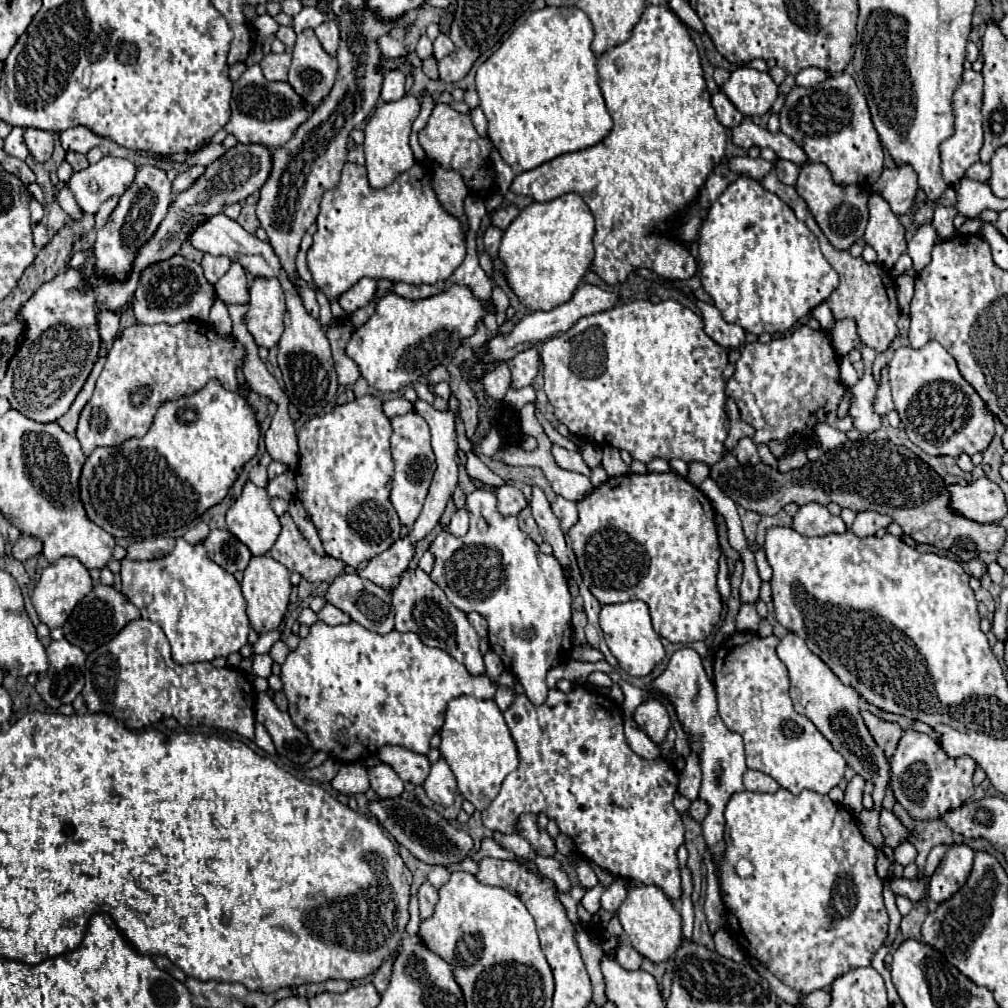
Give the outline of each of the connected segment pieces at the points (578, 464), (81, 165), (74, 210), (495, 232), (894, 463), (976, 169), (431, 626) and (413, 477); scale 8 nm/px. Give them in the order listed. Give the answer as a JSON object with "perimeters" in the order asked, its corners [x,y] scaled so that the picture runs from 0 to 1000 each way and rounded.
{"perimeters":[[[[548,441],[548,451],[550,451],[552,459],[554,459],[558,465],[573,467],[573,469],[577,469],[577,471],[581,471],[581,473],[585,471],[583,461],[579,459],[579,455],[577,455],[577,451],[575,451],[573,447],[563,447],[563,445],[556,443],[556,441]]],[[[67,152],[67,154],[65,154],[65,160],[73,166],[73,170],[85,168],[85,166],[89,164],[87,158],[85,158],[85,154],[81,154],[81,152]]],[[[63,184],[60,189],[58,189],[58,193],[56,193],[56,197],[58,197],[58,201],[60,201],[60,205],[71,215],[71,217],[79,217],[79,213],[81,213],[81,209],[79,209],[79,205],[77,205],[77,201],[73,199],[73,193],[71,193],[71,189]]],[[[484,225],[480,231],[480,247],[486,253],[486,257],[490,259],[494,255],[494,245],[496,245],[496,237],[498,237],[498,229],[494,225]]],[[[851,436],[819,447],[812,457],[802,457],[794,465],[774,469],[760,459],[744,463],[734,461],[726,449],[720,449],[714,459],[704,463],[704,473],[712,477],[716,487],[734,499],[738,505],[754,511],[770,511],[782,499],[800,501],[810,497],[813,501],[831,499],[845,507],[871,507],[883,511],[899,531],[909,539],[921,539],[931,545],[940,545],[954,557],[970,553],[974,547],[992,547],[998,537],[994,521],[972,521],[950,511],[942,503],[942,487],[935,473],[921,463],[909,449],[883,438]]],[[[970,160],[970,162],[966,162],[966,164],[958,170],[958,174],[960,174],[962,178],[968,178],[968,180],[980,180],[980,178],[982,178],[982,168],[980,168],[980,166],[972,166],[972,160]]],[[[403,564],[397,570],[395,580],[389,584],[389,598],[393,602],[393,626],[415,628],[419,638],[444,646],[468,670],[480,670],[480,656],[474,644],[474,628],[464,618],[462,608],[444,598],[440,586],[433,582],[425,568],[421,568],[419,564]]],[[[413,408],[403,410],[403,412],[395,412],[389,416],[389,453],[393,459],[393,469],[389,473],[389,491],[387,497],[397,513],[397,519],[403,523],[409,523],[411,517],[415,515],[429,471],[433,467],[433,457],[431,457],[431,449],[427,443],[427,428],[425,428],[425,420],[421,420],[421,416],[417,416],[417,412],[413,412]]]]}

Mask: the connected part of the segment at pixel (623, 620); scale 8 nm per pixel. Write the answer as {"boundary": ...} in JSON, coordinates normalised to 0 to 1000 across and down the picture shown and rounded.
{"boundary":[[[621,596],[613,600],[599,600],[595,606],[595,622],[599,626],[599,634],[613,654],[615,662],[631,672],[643,670],[651,658],[659,654],[659,642],[655,630],[647,624],[643,600],[639,596]]]}

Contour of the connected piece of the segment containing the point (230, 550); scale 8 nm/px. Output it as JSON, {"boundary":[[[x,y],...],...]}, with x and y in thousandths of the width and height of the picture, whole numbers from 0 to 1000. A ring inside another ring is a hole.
{"boundary":[[[208,527],[208,531],[202,537],[202,543],[206,547],[206,553],[226,568],[242,566],[250,553],[248,545],[240,537],[236,537],[228,527]]]}

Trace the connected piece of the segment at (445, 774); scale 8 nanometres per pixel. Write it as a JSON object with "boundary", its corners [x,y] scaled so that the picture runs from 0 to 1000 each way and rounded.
{"boundary":[[[435,753],[429,763],[425,773],[421,775],[421,783],[423,789],[438,801],[446,801],[450,797],[450,791],[454,789],[454,781],[452,781],[452,773],[448,763],[444,761],[444,757],[440,753]]]}

